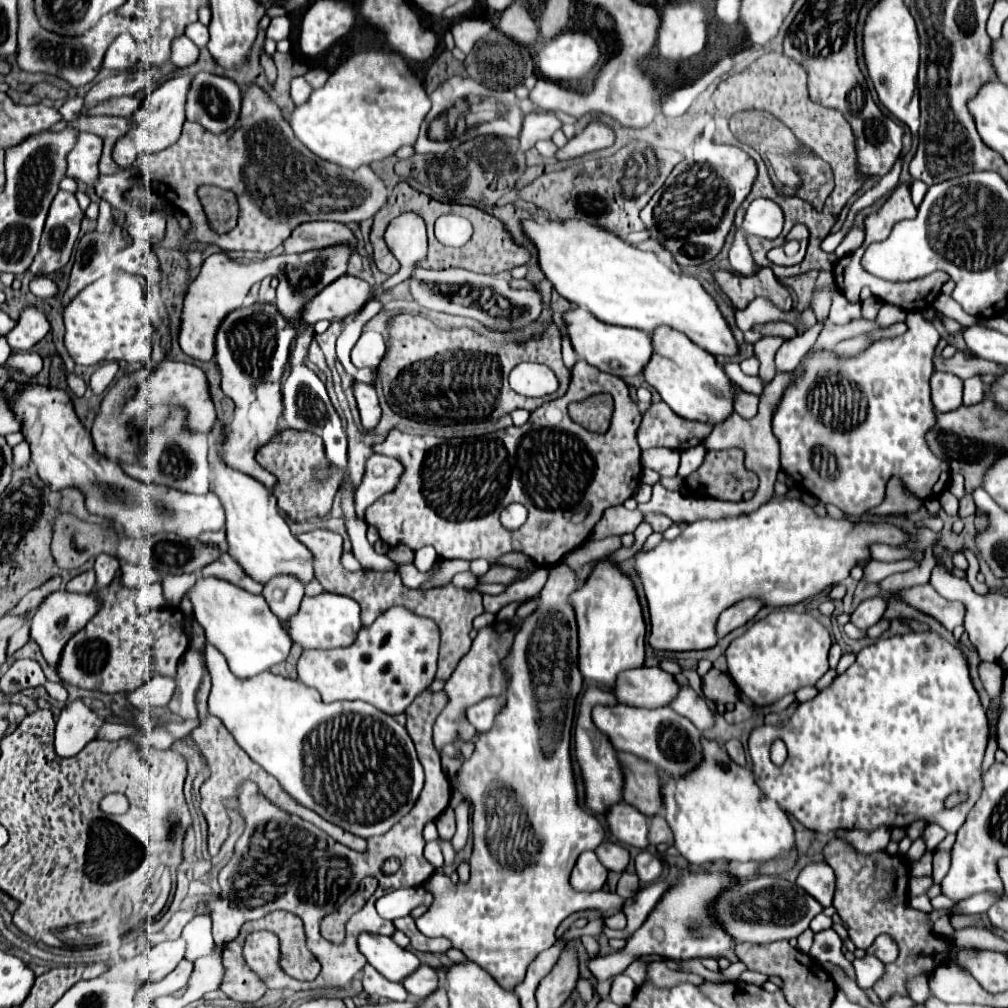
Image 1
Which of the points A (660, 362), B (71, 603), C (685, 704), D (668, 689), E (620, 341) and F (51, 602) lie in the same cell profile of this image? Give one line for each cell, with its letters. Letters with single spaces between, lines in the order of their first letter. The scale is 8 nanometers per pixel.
A
B F
C
D
E

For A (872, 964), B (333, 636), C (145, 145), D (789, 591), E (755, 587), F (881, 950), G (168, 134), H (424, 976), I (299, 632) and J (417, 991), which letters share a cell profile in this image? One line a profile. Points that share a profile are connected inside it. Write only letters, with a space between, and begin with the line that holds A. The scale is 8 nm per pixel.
A
B I
C G
D E
F
H J

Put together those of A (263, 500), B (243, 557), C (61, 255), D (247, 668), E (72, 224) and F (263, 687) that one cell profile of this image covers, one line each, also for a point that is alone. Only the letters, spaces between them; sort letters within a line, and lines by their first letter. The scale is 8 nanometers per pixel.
A B
C E
D
F

